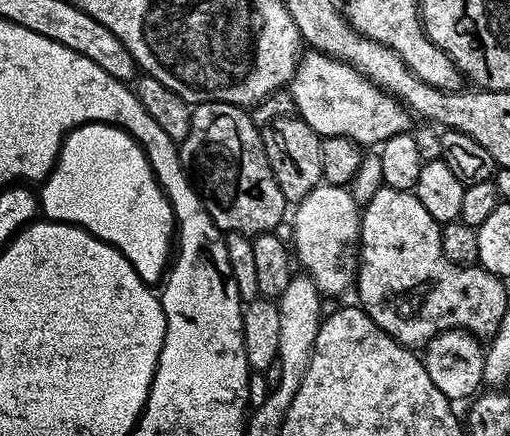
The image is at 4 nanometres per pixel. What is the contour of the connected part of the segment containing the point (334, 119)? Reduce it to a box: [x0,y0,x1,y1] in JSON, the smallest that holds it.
[291,49,413,149]

